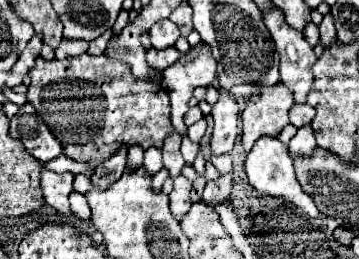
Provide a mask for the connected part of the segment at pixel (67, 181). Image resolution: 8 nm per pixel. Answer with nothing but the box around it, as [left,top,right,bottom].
[41,165,73,215]

